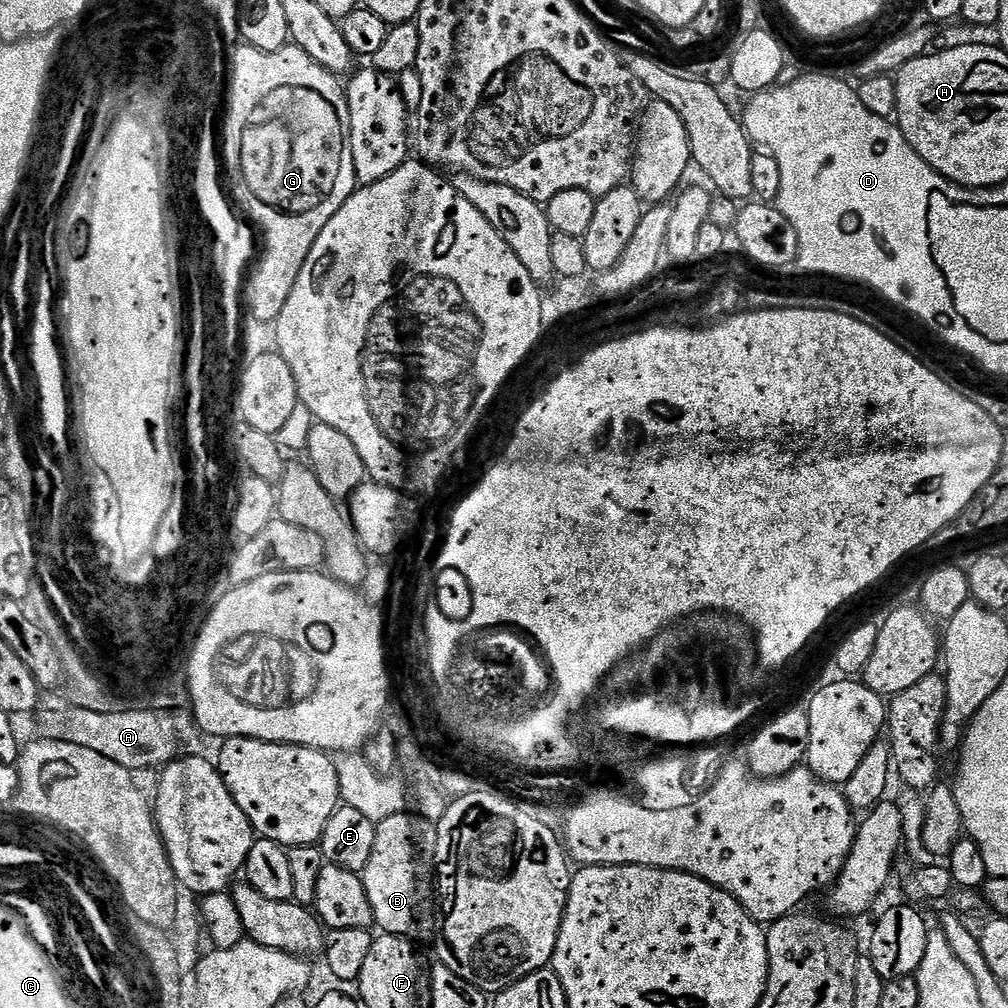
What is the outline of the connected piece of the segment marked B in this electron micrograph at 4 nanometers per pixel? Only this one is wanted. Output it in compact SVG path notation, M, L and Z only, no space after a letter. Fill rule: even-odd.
M401 814L377 823L374 854L370 854L370 862L366 862L362 879L374 910L375 927L380 927L381 933L402 936L413 942L433 935L434 888L428 885L434 880L433 860L434 828L431 823L413 814Z

